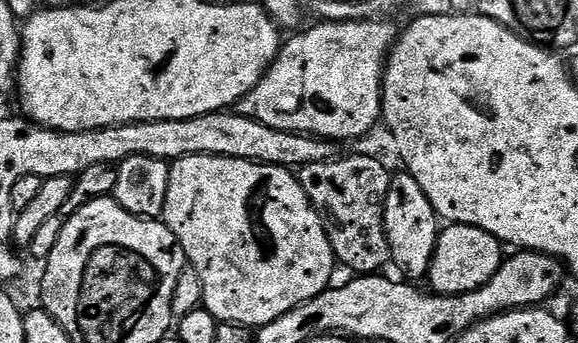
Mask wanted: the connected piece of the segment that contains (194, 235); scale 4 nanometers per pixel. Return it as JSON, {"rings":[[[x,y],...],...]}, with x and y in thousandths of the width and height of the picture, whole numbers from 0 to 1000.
{"rings":[[[360,452],[313,458],[311,466],[294,481],[294,519],[291,522],[279,641],[298,673],[298,685],[308,703],[308,717],[322,741],[327,781],[334,784],[349,828],[348,898],[356,901],[381,942],[420,953],[462,948],[471,942],[471,930],[484,930],[484,918],[519,895],[533,872],[573,840],[574,822],[580,816],[576,808],[578,784],[581,787],[581,752],[574,732],[574,708],[554,650],[554,627],[547,627],[533,569],[526,569],[526,545],[516,528],[514,513],[500,490],[486,481],[450,481],[443,469],[401,464],[400,458],[362,458]]]}

